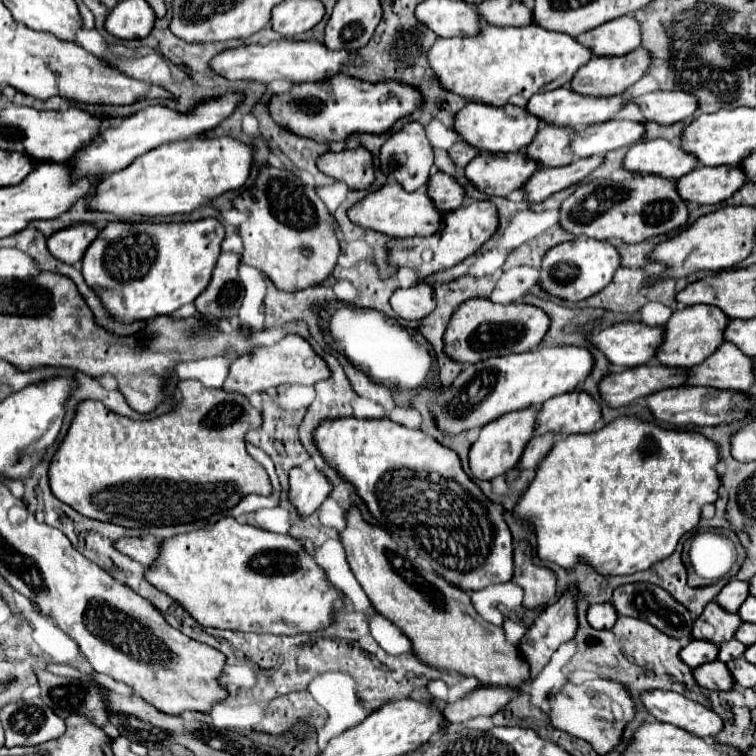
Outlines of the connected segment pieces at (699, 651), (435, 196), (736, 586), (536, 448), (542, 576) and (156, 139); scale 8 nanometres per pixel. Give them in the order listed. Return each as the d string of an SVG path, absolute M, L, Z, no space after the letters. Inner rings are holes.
M691 640L683 650L681 658L687 662L691 668L697 668L705 662L713 662L719 656L719 646L715 642L703 642L703 640Z
M437 170L429 178L427 194L435 202L437 210L451 212L451 210L457 210L461 206L463 196L465 196L465 190L463 190L463 186L453 176Z
M729 580L727 586L721 590L721 594L715 598L721 608L727 612L737 612L739 606L747 600L749 596L749 582L743 580Z
M541 434L541 436L533 436L521 456L521 462L519 466L523 470L533 470L539 466L539 460L547 456L547 452L551 450L555 442L555 434Z
M527 540L517 542L515 546L515 574L513 582L523 588L525 608L537 608L555 600L555 574L533 562L531 544Z
M229 90L223 96L217 98L209 98L209 100L201 100L197 102L189 112L177 112L173 108L161 106L161 104L153 104L143 108L137 114L127 116L121 124L109 126L105 132L99 134L99 138L95 138L93 142L89 142L87 146L83 146L83 150L79 150L75 154L75 172L79 174L113 174L121 168L125 168L127 164L131 164L135 158L143 156L147 150L153 150L161 144L173 142L173 140L187 140L187 138L195 138L201 132L209 132L213 130L217 124L221 124L227 116L231 116L239 104L243 102L243 94Z

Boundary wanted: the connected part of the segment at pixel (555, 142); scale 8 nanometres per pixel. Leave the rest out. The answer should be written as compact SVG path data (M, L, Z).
M539 126L535 140L523 152L543 166L565 166L573 162L571 152L567 150L571 138L571 130L559 130L557 126Z

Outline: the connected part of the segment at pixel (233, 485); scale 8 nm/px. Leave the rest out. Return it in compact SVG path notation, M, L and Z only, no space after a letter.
M181 380L177 388L181 394L177 408L151 420L131 420L115 414L99 400L81 402L69 434L61 442L49 468L53 494L87 518L119 524L123 528L193 524L225 514L249 494L269 496L273 488L265 468L245 450L247 432L263 424L261 412L251 406L247 396L223 388L205 388L197 380Z

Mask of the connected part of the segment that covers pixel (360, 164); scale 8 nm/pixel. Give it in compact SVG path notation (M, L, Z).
M363 146L355 150L327 152L317 160L317 166L327 176L345 182L349 190L367 190L375 182L371 152Z

